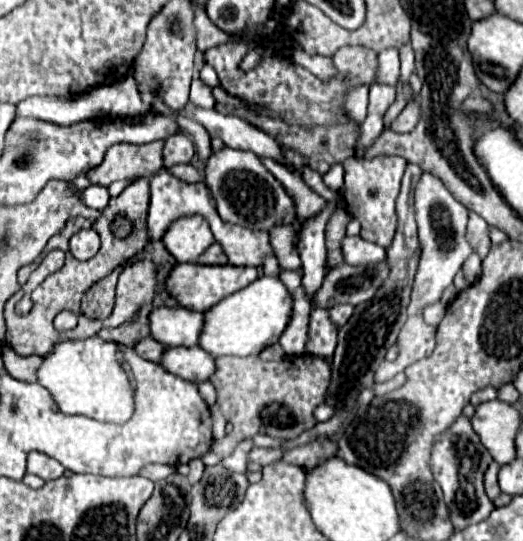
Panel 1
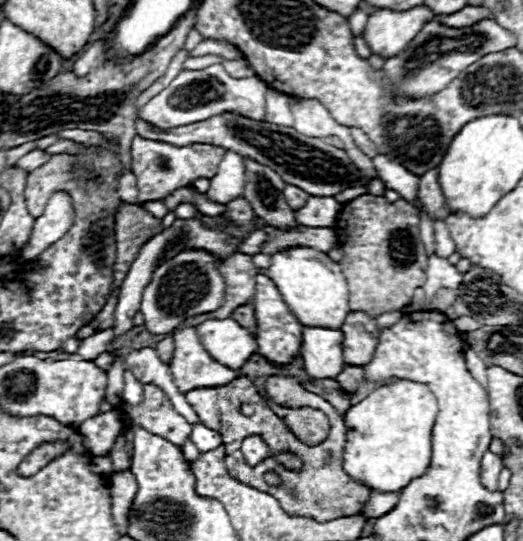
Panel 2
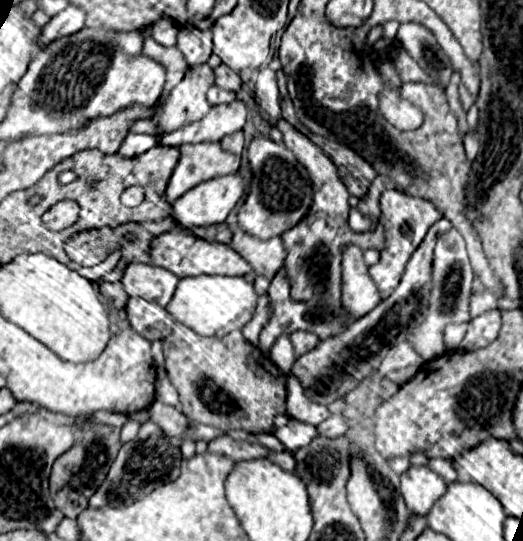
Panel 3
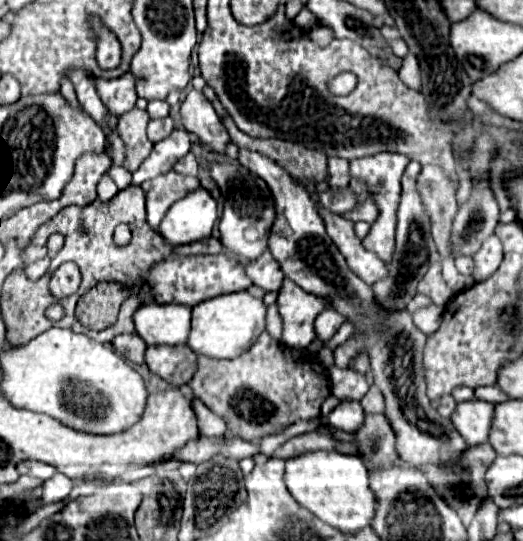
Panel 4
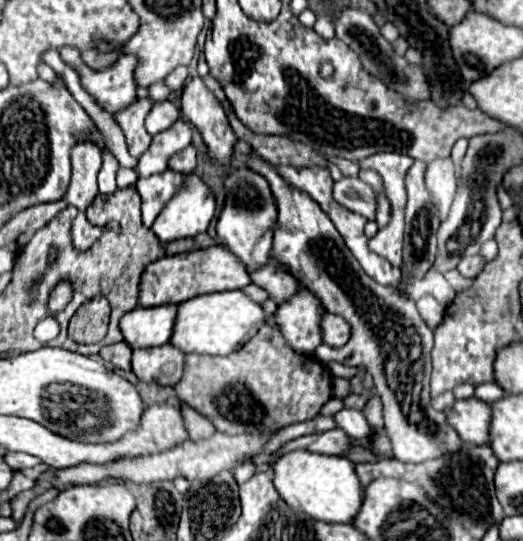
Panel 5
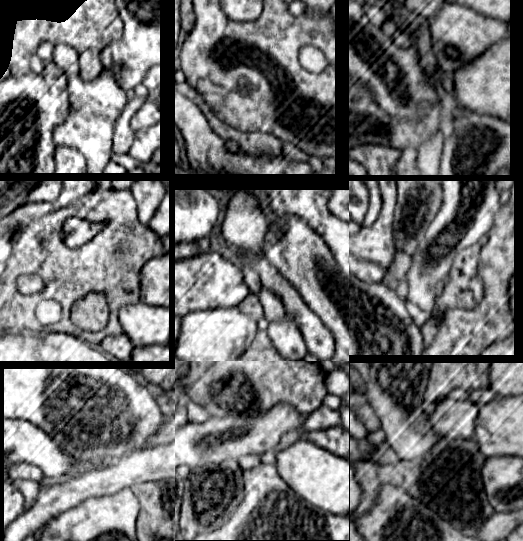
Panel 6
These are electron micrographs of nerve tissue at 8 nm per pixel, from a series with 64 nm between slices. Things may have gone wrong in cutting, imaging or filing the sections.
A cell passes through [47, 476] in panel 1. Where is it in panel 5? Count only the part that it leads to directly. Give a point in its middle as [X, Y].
[17, 461]

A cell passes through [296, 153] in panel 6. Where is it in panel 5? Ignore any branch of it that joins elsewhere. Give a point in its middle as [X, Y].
[351, 168]

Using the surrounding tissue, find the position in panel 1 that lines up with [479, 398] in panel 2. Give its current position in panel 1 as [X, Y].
[117, 470]

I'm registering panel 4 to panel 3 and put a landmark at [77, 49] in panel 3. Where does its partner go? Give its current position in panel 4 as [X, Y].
[21, 123]

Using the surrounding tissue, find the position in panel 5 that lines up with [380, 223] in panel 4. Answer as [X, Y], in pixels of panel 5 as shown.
[386, 222]

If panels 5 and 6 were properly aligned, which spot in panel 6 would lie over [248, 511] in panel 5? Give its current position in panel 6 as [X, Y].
[254, 497]

